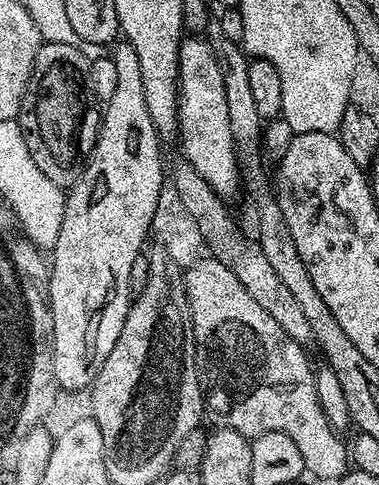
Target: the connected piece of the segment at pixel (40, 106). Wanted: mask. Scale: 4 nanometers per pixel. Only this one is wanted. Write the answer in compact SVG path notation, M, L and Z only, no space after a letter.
M62 42L41 43L20 103L18 123L26 138L26 150L30 150L30 158L34 158L38 170L42 170L42 174L46 174L50 182L54 182L65 190L71 188L83 174L84 165L87 164L88 155L96 144L96 135L100 133L102 123L101 109L88 84L89 63L90 61L82 54L82 50L74 46L66 46Z

